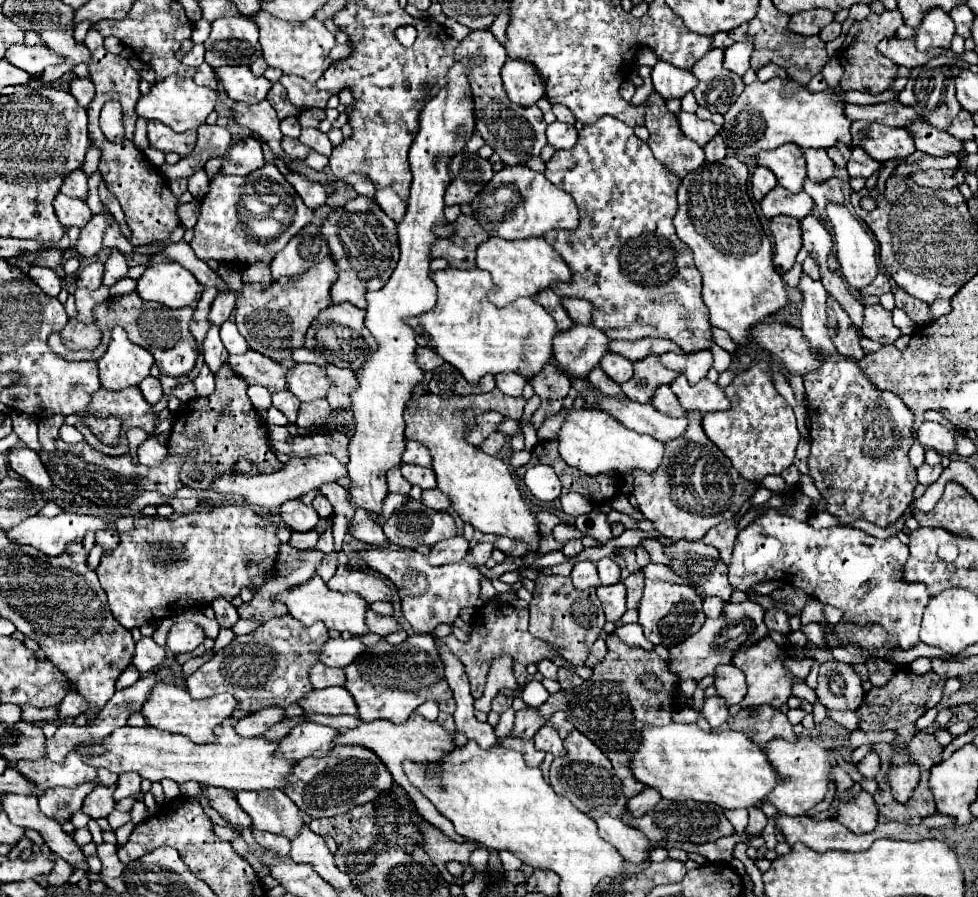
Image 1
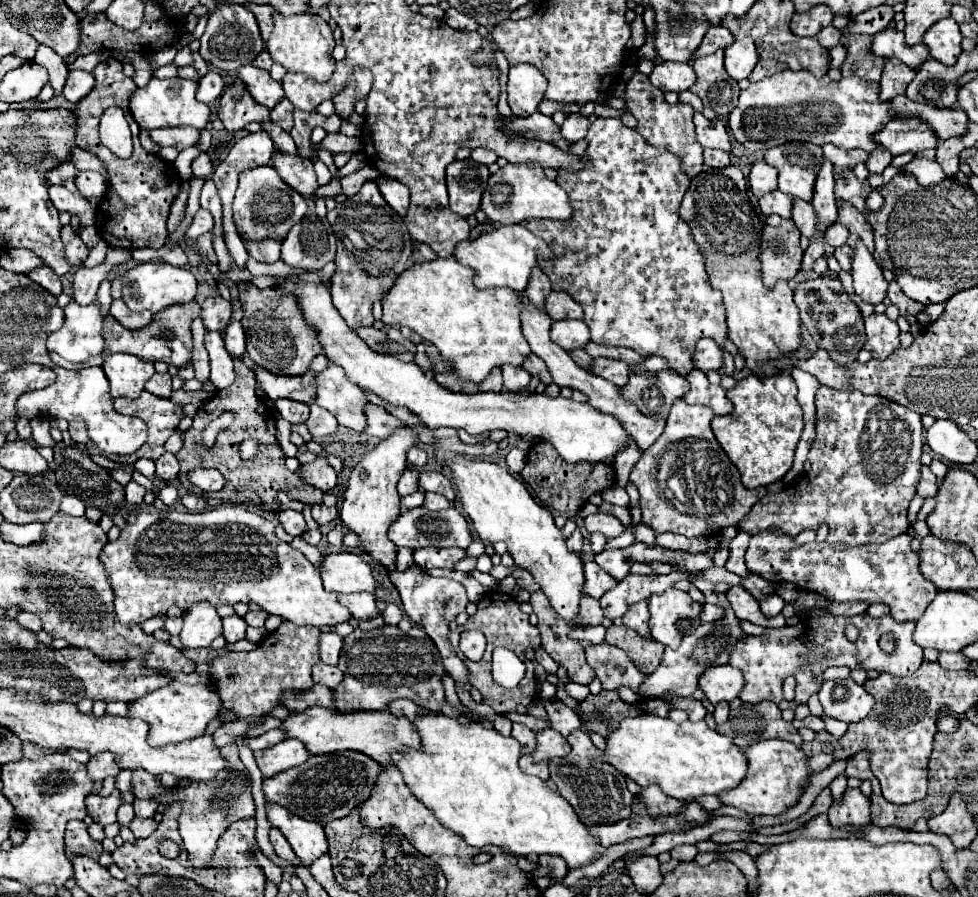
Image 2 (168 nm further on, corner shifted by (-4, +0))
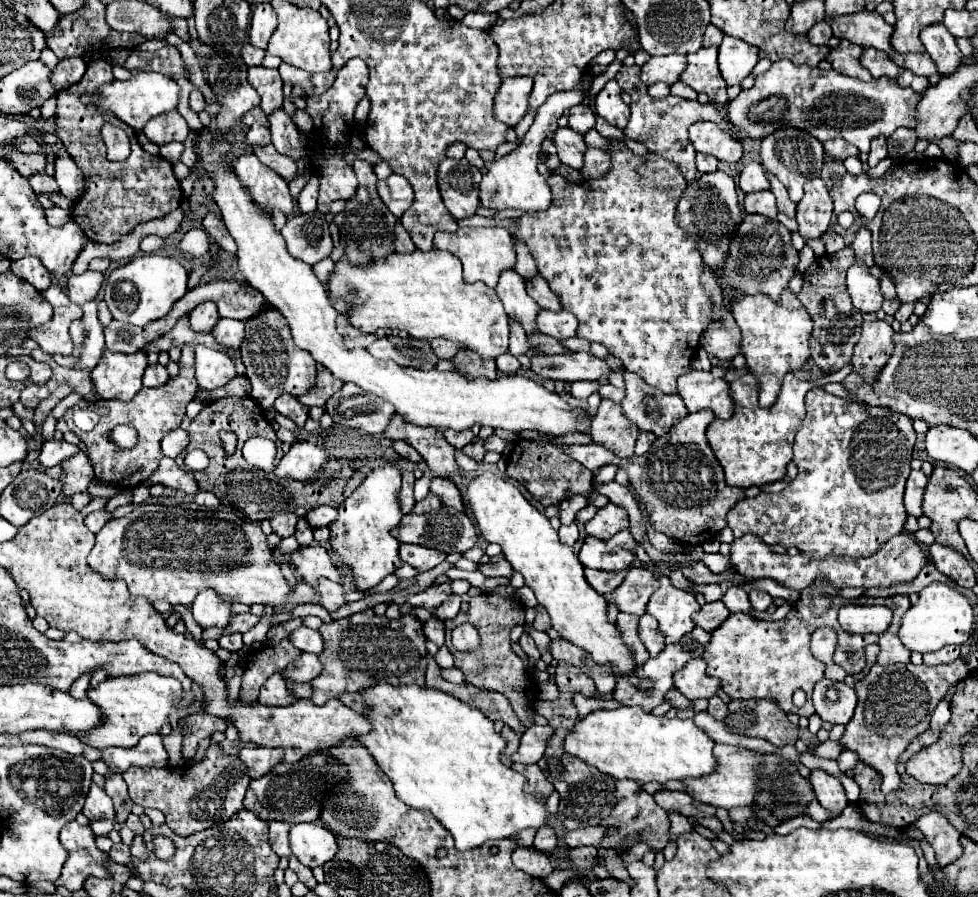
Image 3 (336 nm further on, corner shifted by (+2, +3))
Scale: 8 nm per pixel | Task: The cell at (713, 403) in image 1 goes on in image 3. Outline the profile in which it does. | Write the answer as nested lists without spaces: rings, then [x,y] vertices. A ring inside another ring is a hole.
[[[690,370],[686,376],[678,378],[678,394],[684,398],[688,412],[710,408],[716,418],[730,418],[734,404],[730,400],[728,382],[714,378],[710,372]]]

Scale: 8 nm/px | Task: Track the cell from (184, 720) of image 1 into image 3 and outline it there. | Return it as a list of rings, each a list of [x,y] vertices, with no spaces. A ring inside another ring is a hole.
[[[136,674],[136,676],[122,676],[122,678],[106,678],[96,688],[86,692],[88,698],[96,706],[102,708],[106,722],[86,734],[78,734],[84,744],[90,744],[98,750],[108,746],[134,746],[146,734],[158,734],[162,726],[170,724],[170,712],[180,710],[182,702],[182,686],[174,678],[166,678],[160,674]]]

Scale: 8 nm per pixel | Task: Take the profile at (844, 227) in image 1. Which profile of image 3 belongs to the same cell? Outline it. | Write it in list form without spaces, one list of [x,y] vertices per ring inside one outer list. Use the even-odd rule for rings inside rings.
[[[858,262],[848,268],[848,294],[860,312],[878,312],[884,302],[878,278],[870,274],[866,264]]]

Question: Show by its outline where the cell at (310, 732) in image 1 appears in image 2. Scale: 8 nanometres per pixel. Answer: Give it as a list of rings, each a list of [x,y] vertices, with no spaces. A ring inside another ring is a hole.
[[[284,739],[270,749],[254,751],[254,759],[256,759],[264,777],[272,777],[272,775],[282,773],[290,767],[302,765],[308,757],[310,757],[310,753],[296,739]]]

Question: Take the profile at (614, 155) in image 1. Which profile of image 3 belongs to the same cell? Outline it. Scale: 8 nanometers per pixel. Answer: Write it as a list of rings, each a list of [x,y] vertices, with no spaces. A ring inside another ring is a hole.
[[[624,140],[620,142],[620,146],[616,150],[606,150],[606,152],[610,154],[612,164],[610,164],[608,172],[604,176],[600,176],[598,180],[568,182],[564,176],[552,174],[548,178],[548,184],[550,184],[552,194],[554,194],[554,200],[552,200],[550,208],[542,210],[542,212],[530,212],[530,214],[520,216],[516,220],[516,230],[514,230],[512,236],[516,240],[524,242],[530,248],[530,252],[532,252],[532,256],[536,260],[540,276],[546,278],[546,282],[550,284],[550,288],[558,294],[562,308],[568,310],[568,312],[572,312],[578,318],[578,332],[576,332],[576,336],[586,338],[590,342],[604,344],[614,356],[618,356],[622,360],[622,364],[624,364],[626,370],[636,372],[646,384],[658,388],[660,392],[670,394],[670,392],[676,392],[676,380],[678,380],[678,376],[682,376],[682,374],[686,374],[690,370],[690,360],[696,354],[700,334],[712,324],[712,300],[706,296],[706,290],[700,284],[700,276],[704,272],[702,256],[698,254],[694,240],[690,240],[690,236],[676,222],[676,216],[678,216],[676,204],[678,204],[678,200],[680,200],[680,196],[682,196],[682,192],[686,188],[686,180],[678,172],[678,166],[674,162],[670,162],[670,160],[666,160],[666,158],[654,154],[654,152],[648,152],[644,156],[636,156],[624,144]]]

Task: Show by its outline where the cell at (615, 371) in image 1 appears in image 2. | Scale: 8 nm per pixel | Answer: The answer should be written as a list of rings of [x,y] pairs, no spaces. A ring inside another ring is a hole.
[[[598,357],[594,359],[592,367],[590,367],[590,373],[592,375],[598,375],[618,387],[624,387],[624,383],[628,383],[628,375],[630,375],[630,369],[624,361],[616,361],[616,359],[604,359],[604,357]]]

